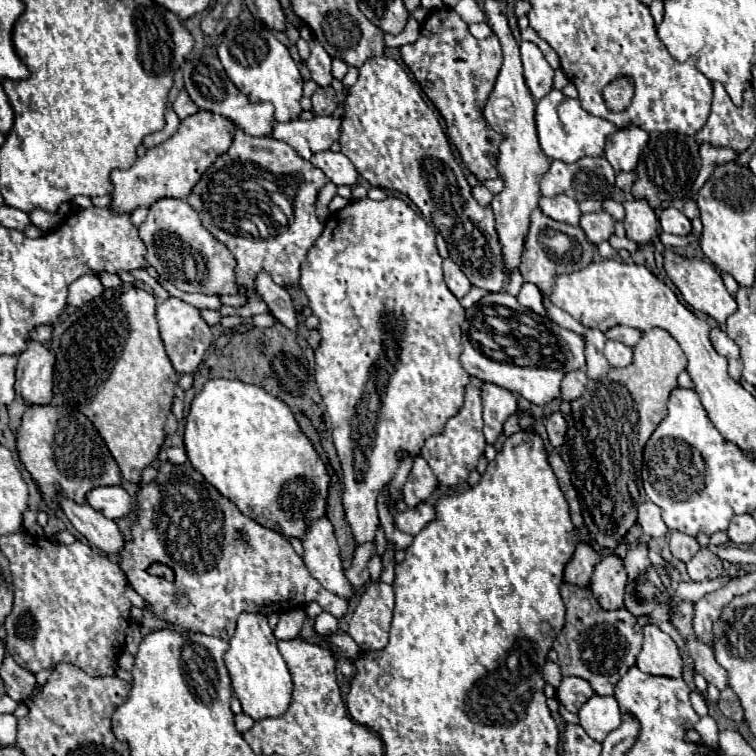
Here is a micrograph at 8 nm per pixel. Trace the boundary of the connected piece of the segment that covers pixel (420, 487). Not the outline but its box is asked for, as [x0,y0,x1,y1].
[403,456,435,508]

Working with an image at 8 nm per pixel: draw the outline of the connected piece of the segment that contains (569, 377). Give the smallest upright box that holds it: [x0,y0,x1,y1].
[561,370,587,402]

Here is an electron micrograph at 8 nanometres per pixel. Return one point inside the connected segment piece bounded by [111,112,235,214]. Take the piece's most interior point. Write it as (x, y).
(171, 169)

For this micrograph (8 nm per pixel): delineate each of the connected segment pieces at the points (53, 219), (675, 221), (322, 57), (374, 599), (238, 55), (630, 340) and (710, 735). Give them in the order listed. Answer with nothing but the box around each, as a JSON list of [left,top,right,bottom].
[[29,210,61,234],[659,208,691,236],[301,26,333,88],[349,582,393,650],[219,20,303,122],[605,326,643,348],[695,716,719,748]]

